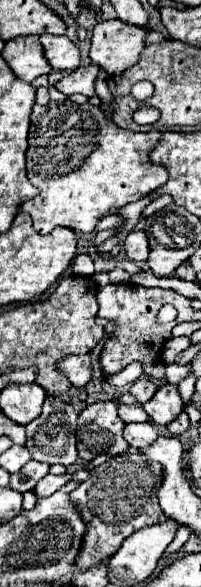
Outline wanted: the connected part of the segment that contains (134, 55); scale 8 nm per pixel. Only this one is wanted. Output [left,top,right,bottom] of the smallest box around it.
[90,19,148,75]

